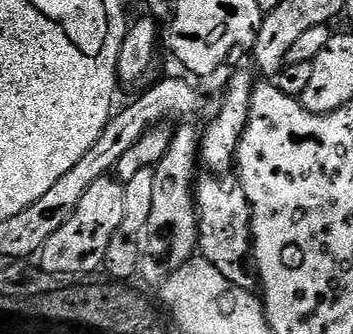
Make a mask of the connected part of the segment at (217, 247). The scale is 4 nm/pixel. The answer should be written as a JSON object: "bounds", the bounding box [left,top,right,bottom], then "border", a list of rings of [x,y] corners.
{"bounds":[195,175,259,290],"border":[[[204,175],[198,176],[195,181],[195,206],[197,214],[197,246],[200,256],[207,262],[211,263],[211,267],[215,267],[215,271],[219,271],[219,275],[223,275],[225,281],[235,283],[235,287],[256,290],[259,285],[257,275],[257,262],[253,259],[253,212],[249,206],[247,195],[243,191],[243,187],[236,180],[225,181],[221,175]]]}

